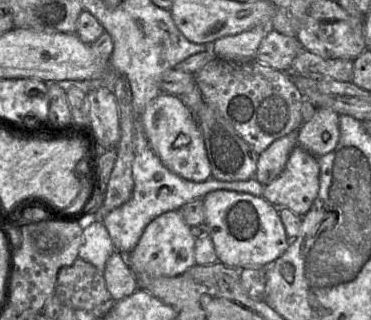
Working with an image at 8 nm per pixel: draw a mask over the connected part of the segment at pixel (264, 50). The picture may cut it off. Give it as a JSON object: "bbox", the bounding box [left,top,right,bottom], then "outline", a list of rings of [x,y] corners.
{"bbox":[255,29,304,73],"outline":[[[269,29],[261,41],[255,59],[284,73],[290,73],[293,60],[304,51],[295,36]]]}

